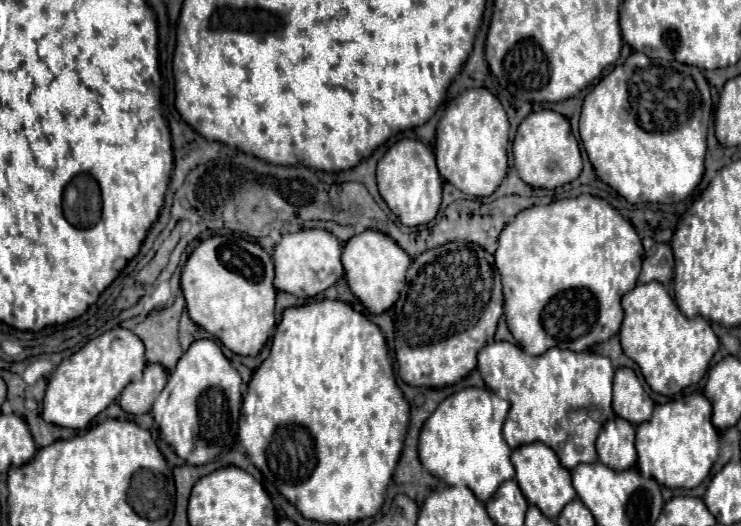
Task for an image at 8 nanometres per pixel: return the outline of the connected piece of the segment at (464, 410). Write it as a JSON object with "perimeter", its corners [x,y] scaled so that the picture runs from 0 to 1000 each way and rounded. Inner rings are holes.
{"perimeter":[[[629,736],[602,755],[591,778],[575,797],[564,865],[570,884],[605,922],[629,922],[653,956],[680,911],[694,907],[688,850],[677,827],[688,766],[659,736]]]}

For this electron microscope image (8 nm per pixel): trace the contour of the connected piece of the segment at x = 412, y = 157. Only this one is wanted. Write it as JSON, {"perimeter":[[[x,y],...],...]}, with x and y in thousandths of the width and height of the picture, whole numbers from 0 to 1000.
{"perimeter":[[[564,264],[534,268],[510,306],[510,363],[526,401],[545,428],[570,428],[588,413],[596,386],[596,337],[588,321],[586,291]]]}

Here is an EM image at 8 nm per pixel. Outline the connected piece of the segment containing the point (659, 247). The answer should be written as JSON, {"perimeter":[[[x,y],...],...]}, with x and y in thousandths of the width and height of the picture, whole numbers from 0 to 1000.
{"perimeter":[[[872,451],[869,477],[872,477],[872,489],[866,496],[866,519],[861,527],[864,538],[874,538],[874,534],[901,538],[910,519],[910,489],[907,489],[904,466],[888,462]]]}

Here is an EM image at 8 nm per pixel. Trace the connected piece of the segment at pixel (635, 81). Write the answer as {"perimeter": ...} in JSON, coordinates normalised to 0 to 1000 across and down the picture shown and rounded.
{"perimeter":[[[853,101],[791,181],[783,264],[804,333],[842,378],[912,386],[926,378],[950,333],[958,215],[958,162],[942,127]]]}

